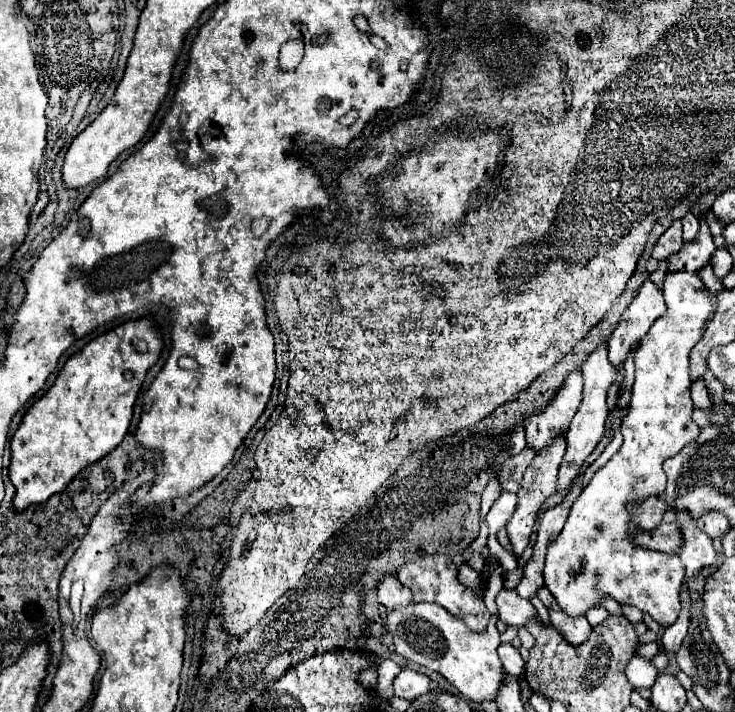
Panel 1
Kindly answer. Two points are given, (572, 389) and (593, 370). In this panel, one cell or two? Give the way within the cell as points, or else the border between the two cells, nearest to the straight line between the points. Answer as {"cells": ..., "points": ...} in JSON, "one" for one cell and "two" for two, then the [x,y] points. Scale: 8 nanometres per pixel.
{"cells":"two","points":[[565,435],[568,432],[570,423],[573,421],[574,415],[578,412],[579,406],[582,402],[583,375],[581,370]]}

